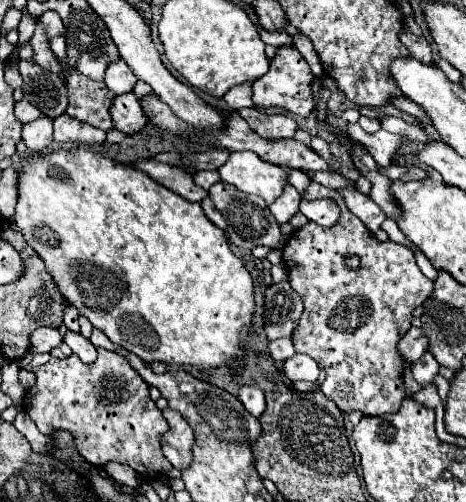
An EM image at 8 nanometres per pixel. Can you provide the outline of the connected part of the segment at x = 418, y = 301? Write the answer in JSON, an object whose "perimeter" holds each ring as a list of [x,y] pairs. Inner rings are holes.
{"perimeter":[[[310,183],[308,191],[306,191],[306,199],[332,199],[332,201],[336,201],[338,207],[340,207],[340,219],[338,219],[336,225],[332,225],[332,227],[322,227],[322,225],[318,225],[318,223],[310,223],[310,221],[308,221],[302,229],[298,229],[298,231],[292,233],[292,237],[288,239],[286,247],[282,249],[284,263],[286,263],[286,267],[288,267],[290,287],[292,287],[292,289],[302,297],[302,301],[304,301],[304,313],[302,313],[302,317],[300,317],[300,321],[298,321],[298,327],[296,327],[294,335],[292,335],[294,349],[296,349],[296,353],[306,353],[308,357],[312,357],[312,359],[318,363],[320,369],[324,369],[324,379],[322,379],[322,383],[320,383],[320,391],[322,391],[330,401],[334,401],[340,411],[344,411],[344,413],[362,411],[364,415],[396,413],[396,411],[400,409],[404,397],[406,397],[406,395],[404,395],[404,381],[402,381],[402,377],[404,377],[406,367],[410,367],[410,363],[404,361],[402,355],[398,353],[398,341],[400,341],[402,335],[412,327],[412,323],[410,323],[410,321],[412,321],[412,311],[414,311],[418,305],[424,305],[424,301],[432,295],[432,281],[426,279],[424,273],[418,269],[416,259],[414,259],[414,253],[412,253],[408,247],[398,245],[398,243],[392,241],[383,243],[376,241],[376,237],[366,229],[366,225],[362,225],[362,221],[358,221],[358,217],[354,217],[354,215],[346,209],[346,203],[342,201],[342,195],[338,195],[338,191],[326,189],[326,187],[318,185],[318,183]],[[348,255],[358,255],[358,257],[362,257],[362,267],[356,269],[356,271],[348,269],[346,263],[344,263]]]}

